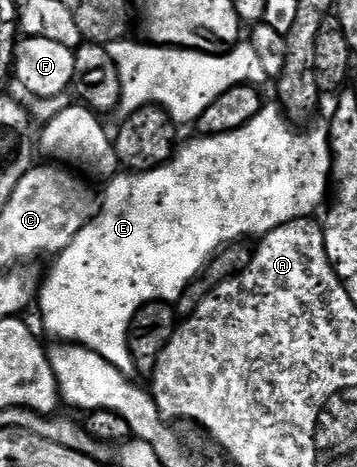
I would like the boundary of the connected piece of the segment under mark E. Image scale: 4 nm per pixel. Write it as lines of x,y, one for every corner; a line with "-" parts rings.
277,104
263,105
262,111
248,124
236,128
236,132
227,134
212,134
209,136
195,137
195,142
190,142
186,147
175,153
170,161
163,166
156,167
155,170
140,170
137,172
119,172
105,183
106,198
101,199
98,214
83,228
72,240
72,244
67,250
57,255
54,267
50,270
50,275
44,278
40,289
36,295
36,307
42,313
42,326
59,343
73,342
79,346
87,346
92,352
104,356
108,364
112,364
120,372
128,376
135,373
132,352
130,351
130,325
136,316
136,312
144,304
149,302
169,302
177,303
179,296
188,288
188,284
193,278
199,277
211,258
218,253
223,244
238,244
241,238
261,239
262,235
280,228
280,224
288,224
297,218
311,217
314,209
325,203
328,198
328,191
332,186
332,175
330,173
330,132
325,125
318,126
315,130
302,130
306,128
295,128
282,113
281,106

